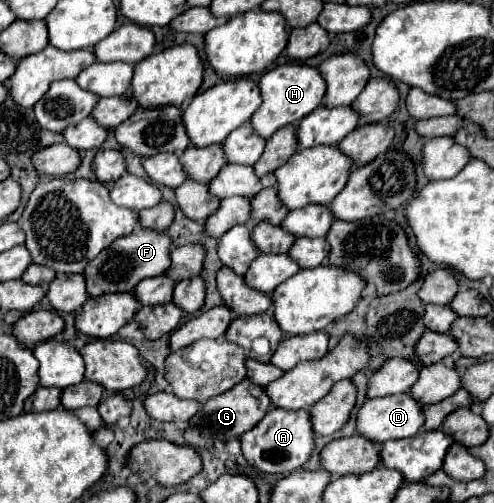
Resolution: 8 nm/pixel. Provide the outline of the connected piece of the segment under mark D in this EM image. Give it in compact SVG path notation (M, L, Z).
M408 392L366 400L356 414L356 434L376 444L416 436L422 424L422 406L416 404Z

